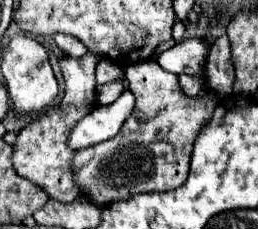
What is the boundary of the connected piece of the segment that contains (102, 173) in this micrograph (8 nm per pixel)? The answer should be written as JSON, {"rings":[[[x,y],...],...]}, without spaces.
{"rings":[[[155,60],[129,64],[125,78],[135,96],[135,108],[129,120],[115,138],[75,154],[75,180],[99,206],[127,200],[141,192],[175,190],[185,184],[195,140],[211,122],[217,106],[217,98],[211,92],[203,92],[195,98],[187,96],[177,76],[165,72]]]}

